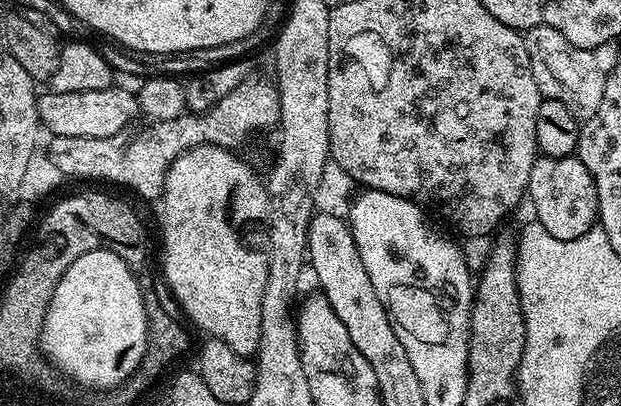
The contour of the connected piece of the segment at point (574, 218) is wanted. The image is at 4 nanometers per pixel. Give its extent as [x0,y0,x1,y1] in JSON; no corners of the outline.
[527,156,598,241]

